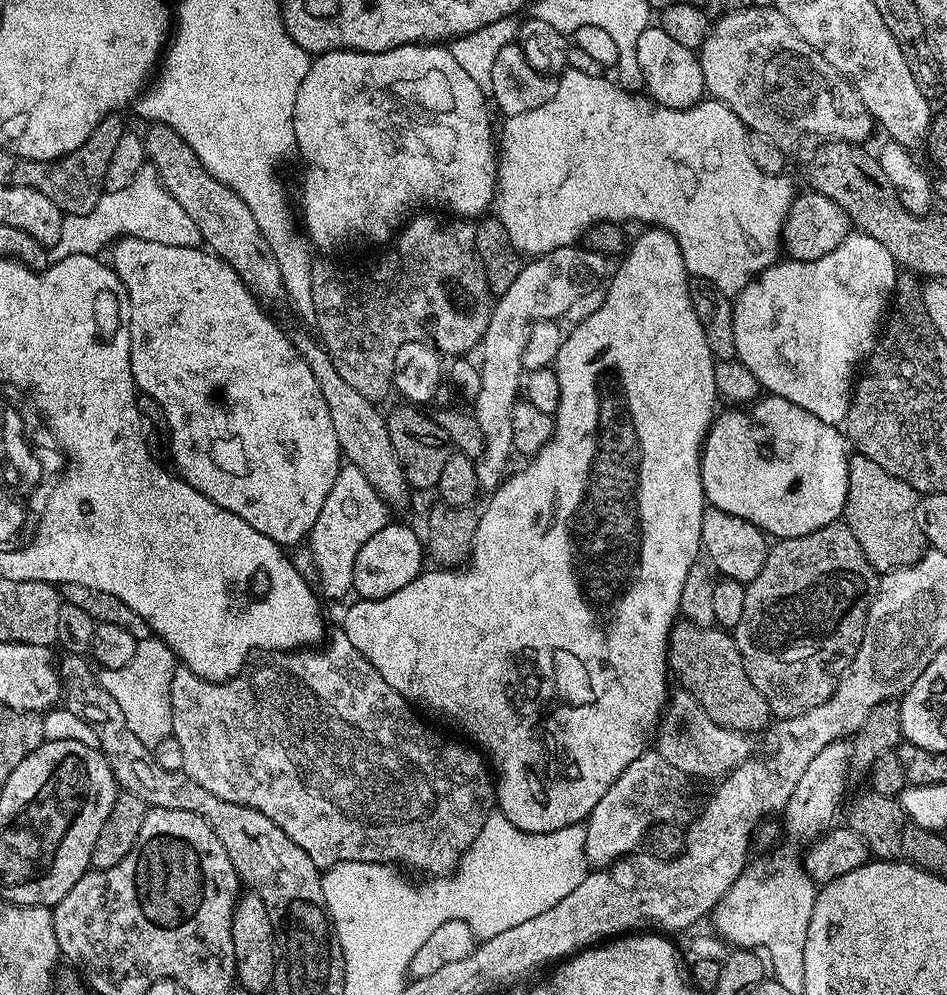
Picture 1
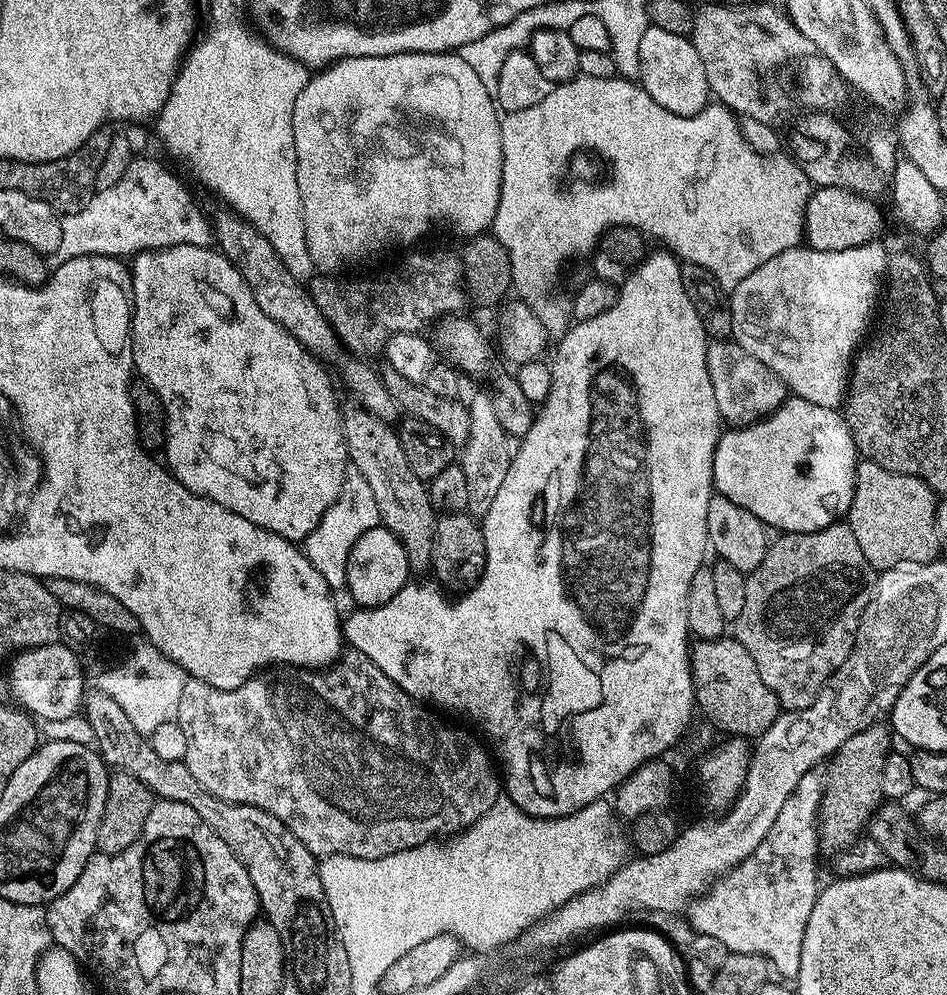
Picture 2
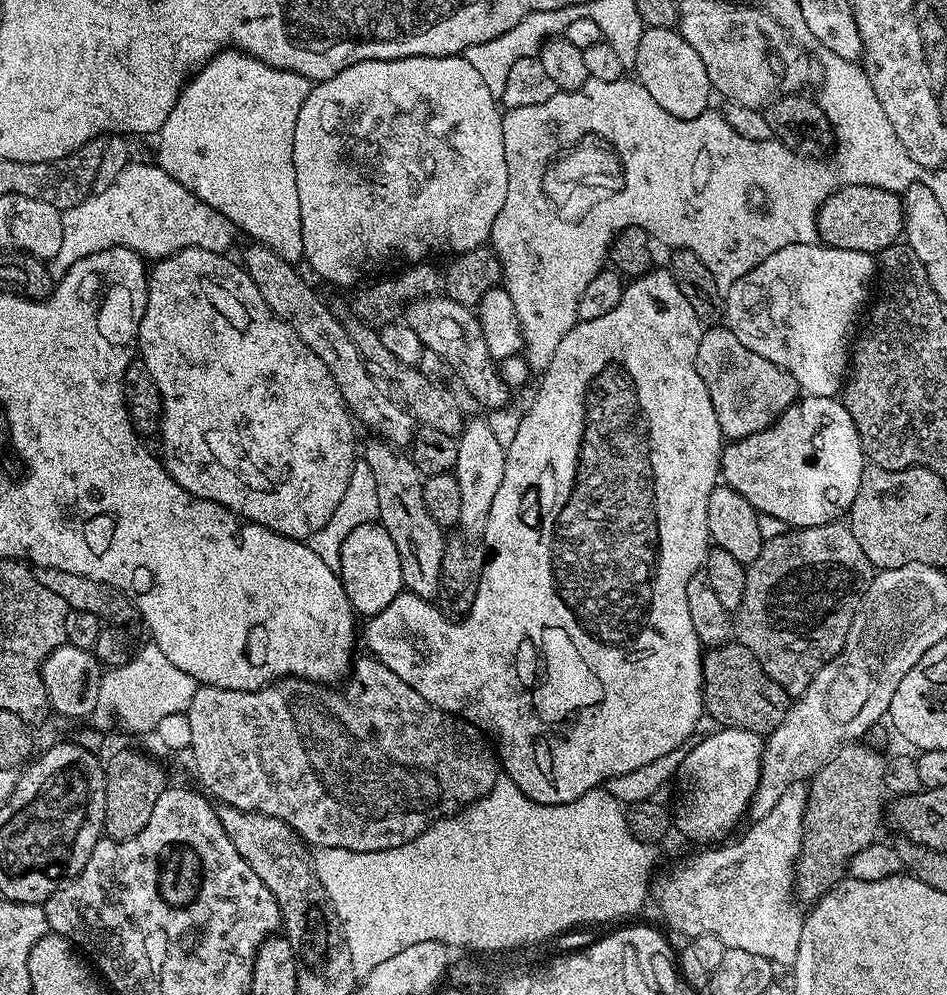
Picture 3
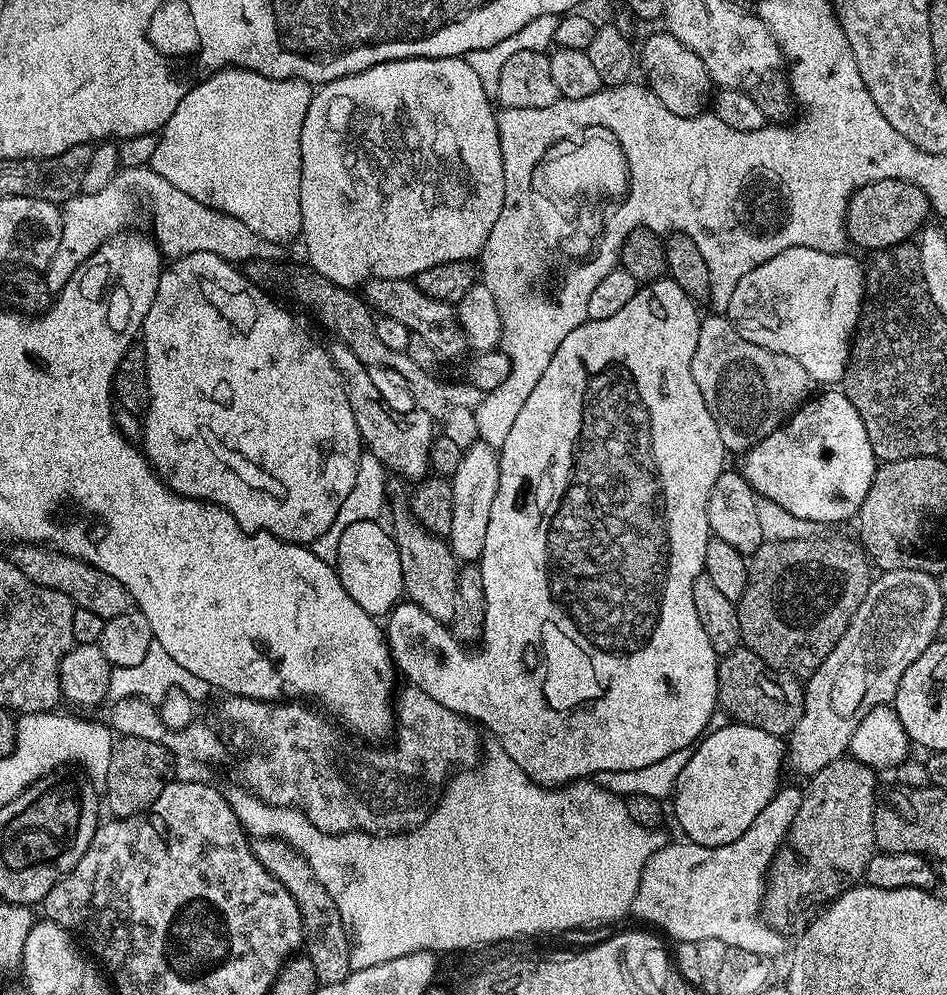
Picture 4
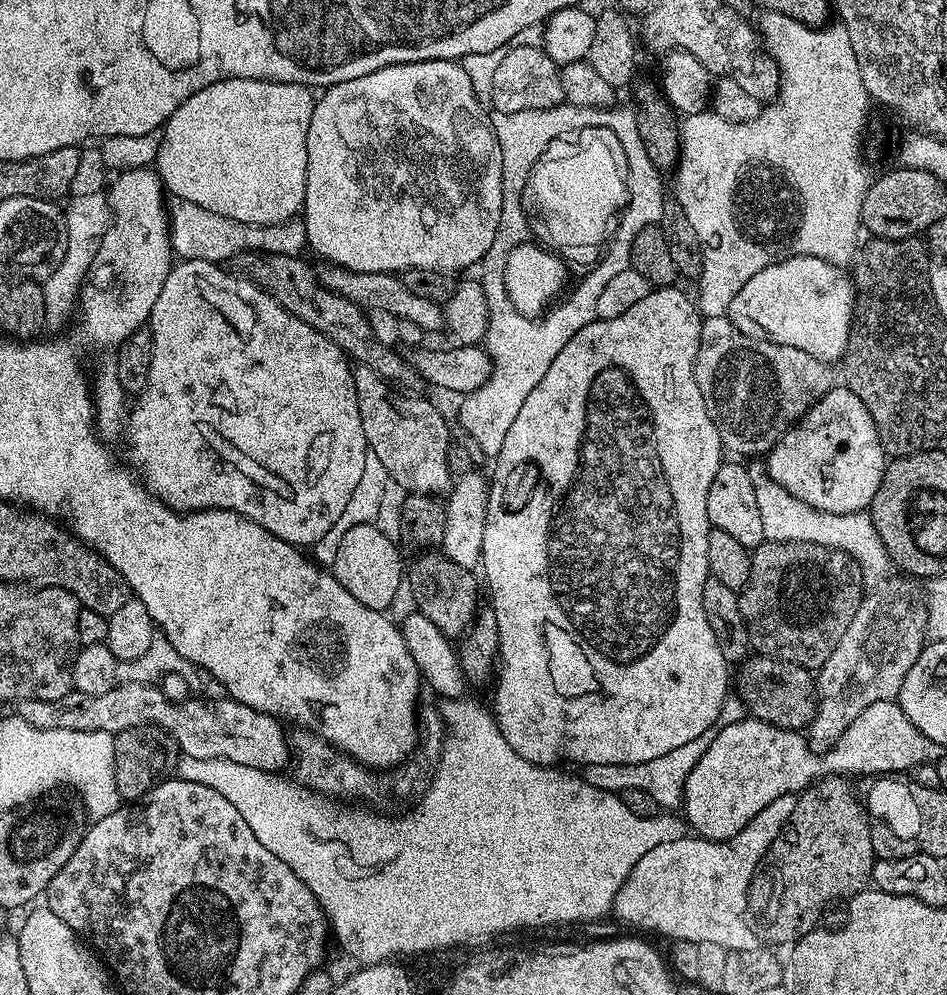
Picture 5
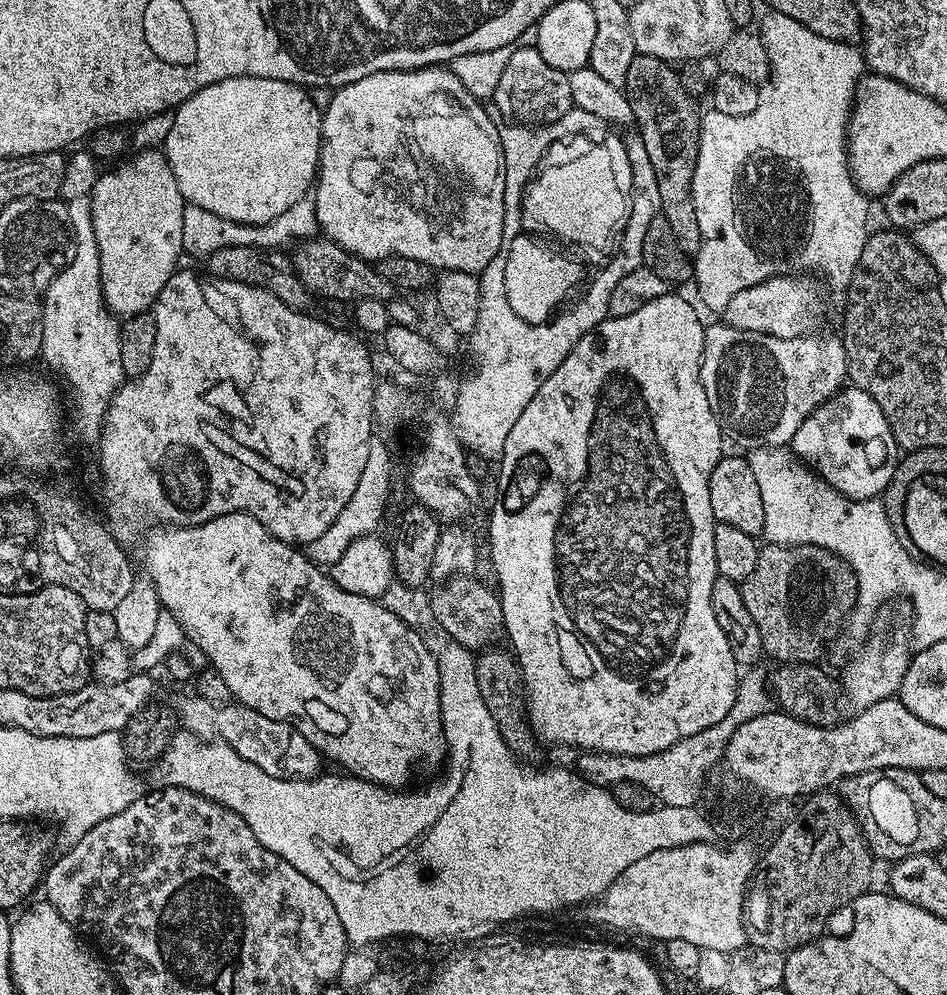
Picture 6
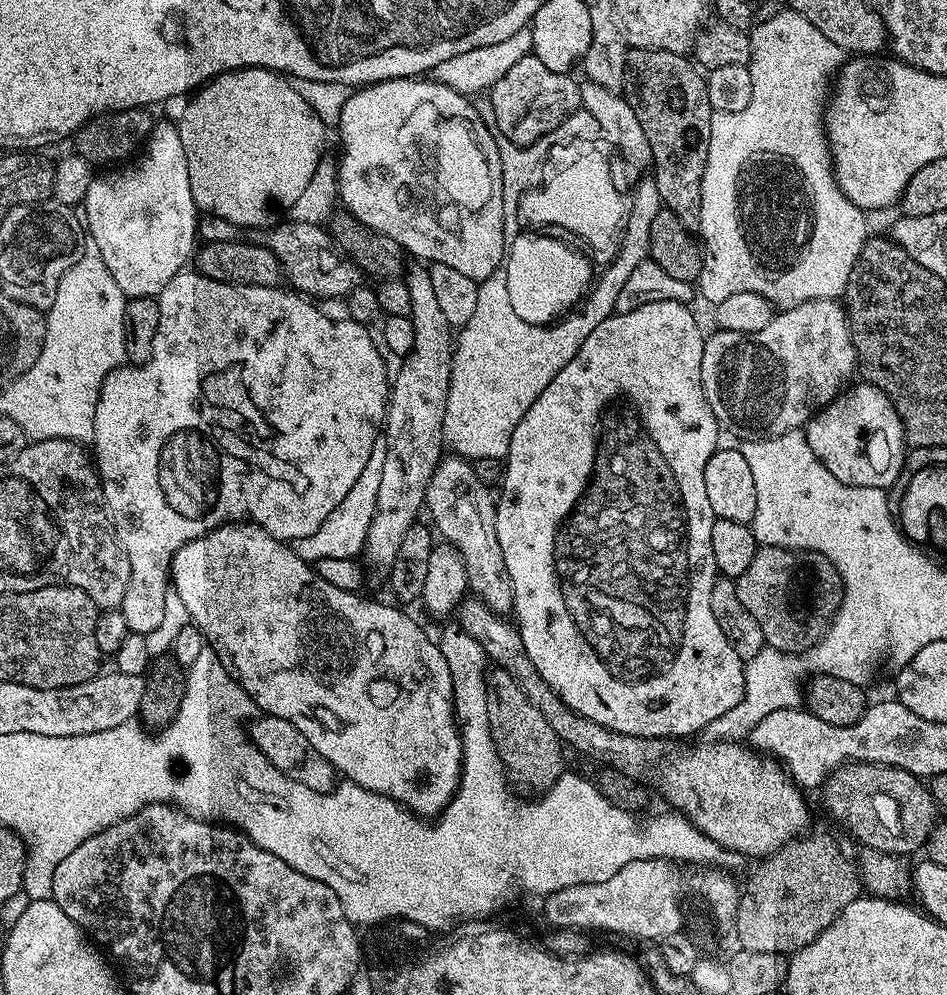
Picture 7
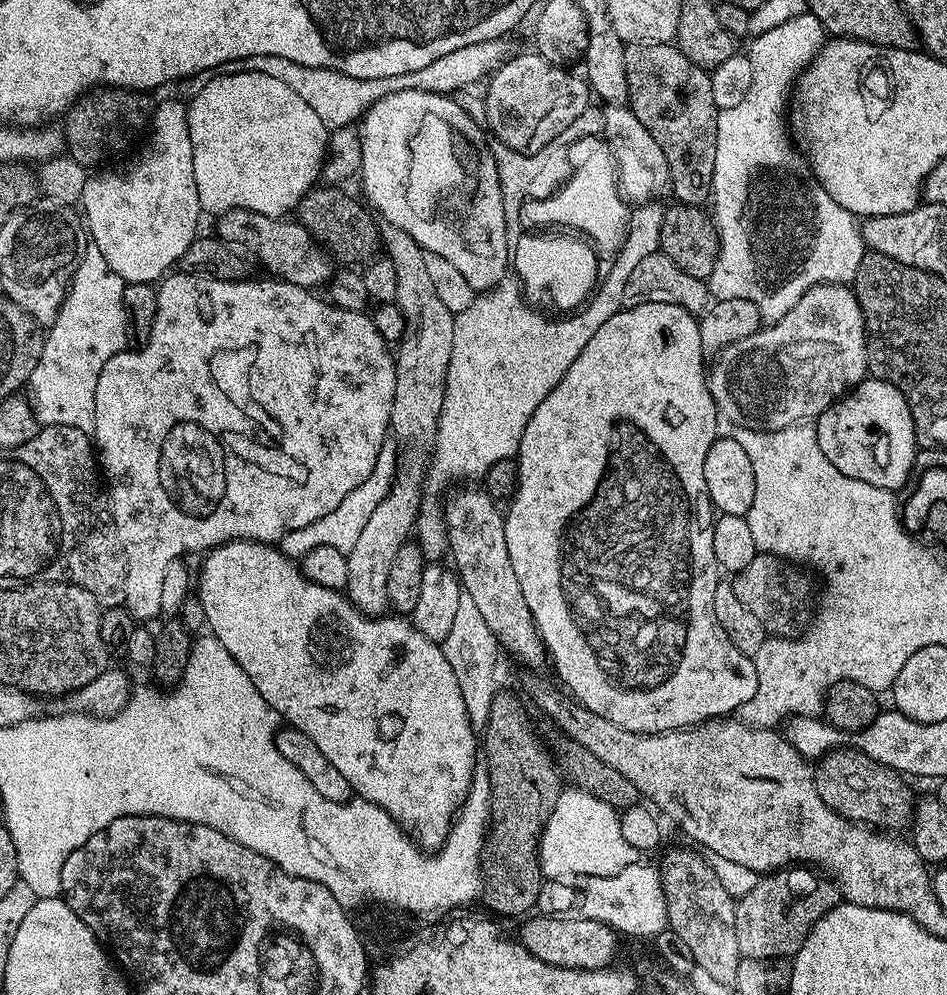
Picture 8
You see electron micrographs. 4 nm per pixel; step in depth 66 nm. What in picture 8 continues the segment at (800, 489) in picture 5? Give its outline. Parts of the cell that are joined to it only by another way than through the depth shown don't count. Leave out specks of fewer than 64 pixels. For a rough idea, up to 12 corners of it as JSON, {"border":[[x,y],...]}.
{"border":[[866,378],[814,426],[850,478],[897,490],[916,427],[890,382]]}

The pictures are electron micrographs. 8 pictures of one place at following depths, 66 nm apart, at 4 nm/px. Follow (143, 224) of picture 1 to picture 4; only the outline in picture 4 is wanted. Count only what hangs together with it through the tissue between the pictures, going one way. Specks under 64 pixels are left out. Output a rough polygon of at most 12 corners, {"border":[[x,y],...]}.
{"border":[[151,166],[121,167],[98,194],[62,205],[53,294],[131,225],[148,196],[151,231],[176,256],[283,261],[285,245],[190,198]]}

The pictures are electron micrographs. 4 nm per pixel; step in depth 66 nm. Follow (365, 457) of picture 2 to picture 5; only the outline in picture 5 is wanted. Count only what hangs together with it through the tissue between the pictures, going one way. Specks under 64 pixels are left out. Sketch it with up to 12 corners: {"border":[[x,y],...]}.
{"border":[[428,550],[406,572],[415,607],[443,636],[478,611],[471,571]]}

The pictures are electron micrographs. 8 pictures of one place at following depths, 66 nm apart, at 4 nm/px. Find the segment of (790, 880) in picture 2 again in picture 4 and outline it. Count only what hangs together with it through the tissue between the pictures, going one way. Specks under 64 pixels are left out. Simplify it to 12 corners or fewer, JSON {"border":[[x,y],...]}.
{"border":[[781,787],[726,846],[669,842],[631,915],[673,941],[779,958],[760,915],[802,806]]}

